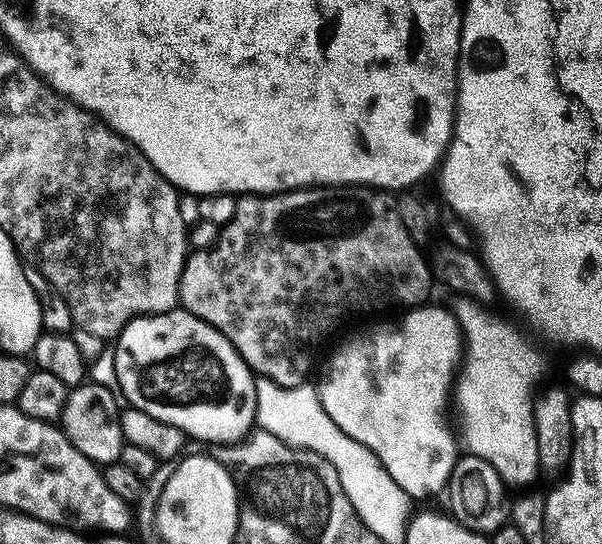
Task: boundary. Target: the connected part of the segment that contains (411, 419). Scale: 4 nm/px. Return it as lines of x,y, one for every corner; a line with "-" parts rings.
405,316
400,320
389,320
384,324
373,324
362,334
357,334
354,338
349,338
333,355
329,358
329,371
325,374
325,379
319,382
317,386
317,394
321,398
323,408
327,412
327,416
331,416
331,420
335,420
335,424
339,424
339,428
343,428
343,432
347,432
347,436
351,436
351,440
359,440
359,444
363,444
371,452
375,452
375,456
383,464
383,468
387,468
387,472
391,476
391,480
395,480
395,484
399,484
399,488
403,488
403,492
407,492
410,499
429,498
432,494
437,494
446,489
449,485
449,477
453,471
453,465
457,463
459,457
459,442
451,431
445,427
445,418
441,415
443,410
443,402
447,400
451,385
455,380
455,373
459,368
459,363
463,357
462,351
449,350
449,324
443,318
413,318
417,316

